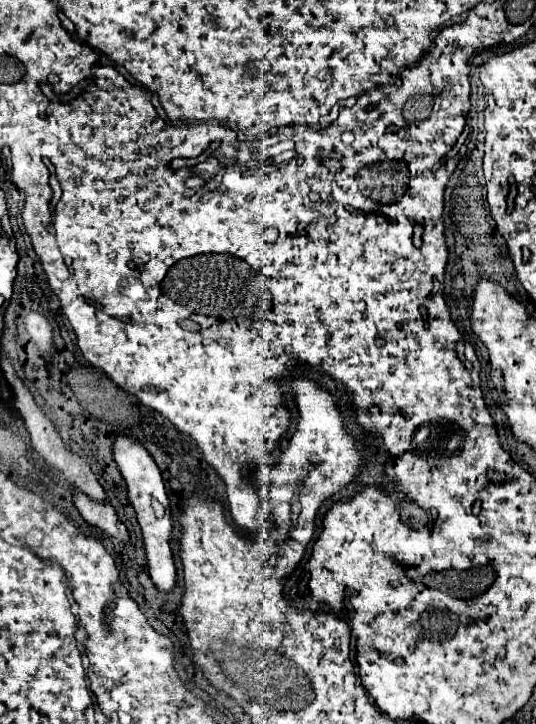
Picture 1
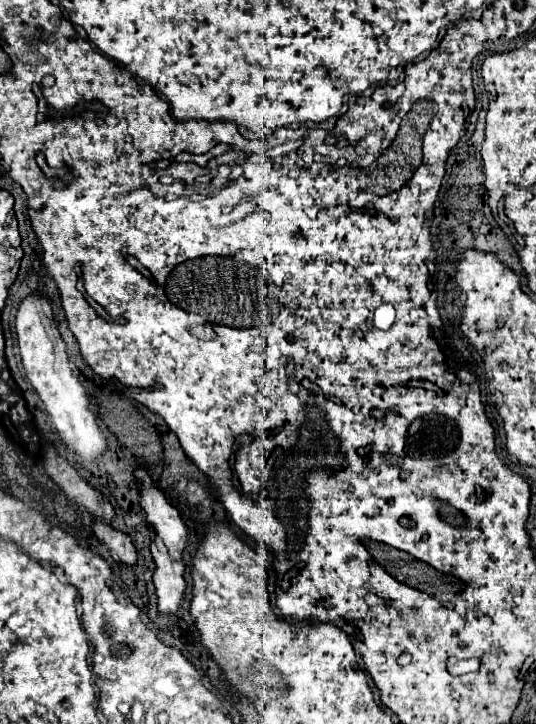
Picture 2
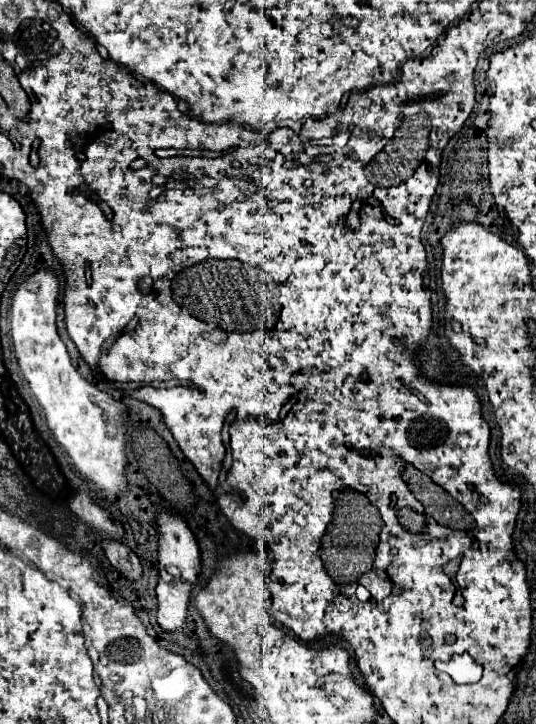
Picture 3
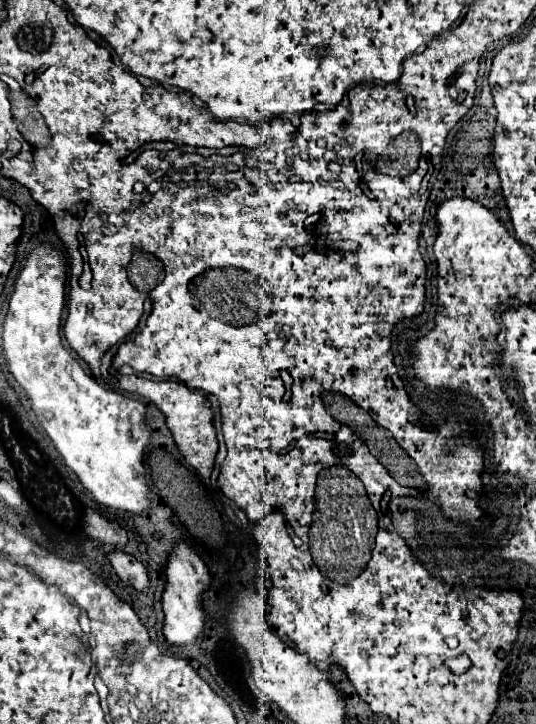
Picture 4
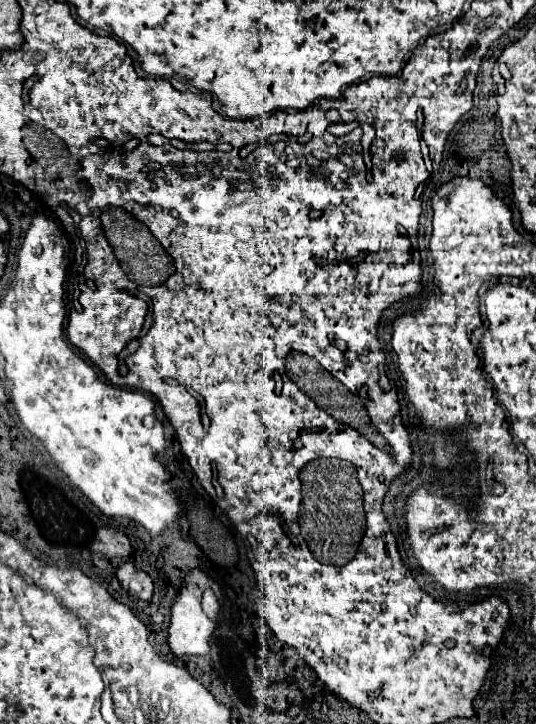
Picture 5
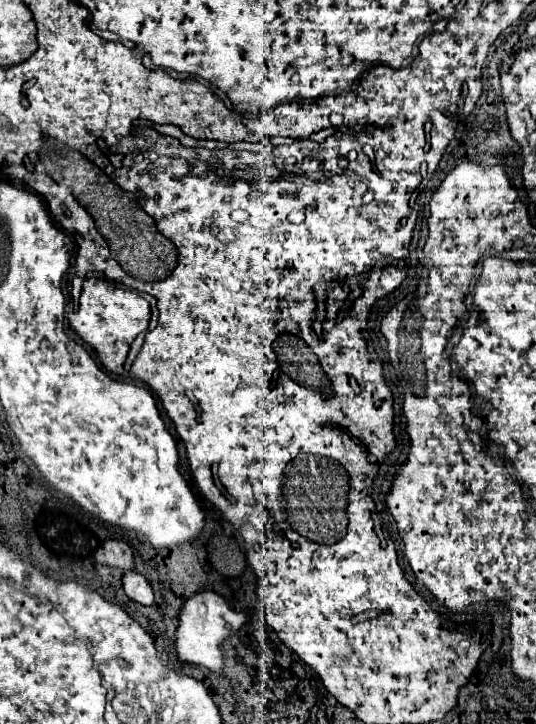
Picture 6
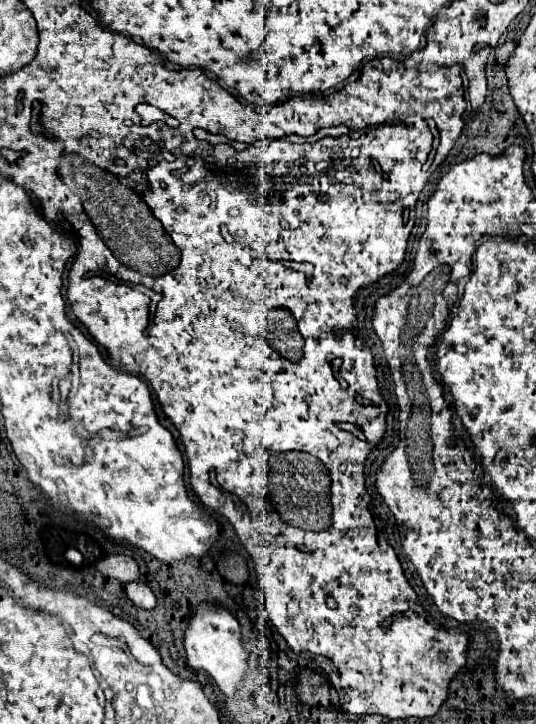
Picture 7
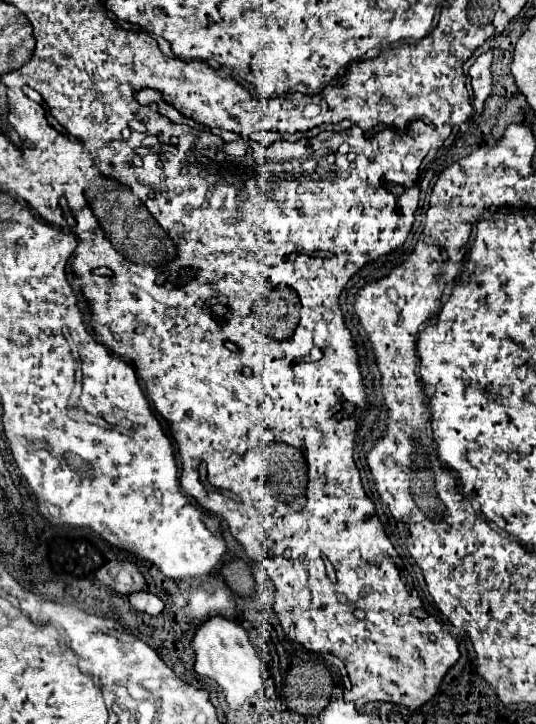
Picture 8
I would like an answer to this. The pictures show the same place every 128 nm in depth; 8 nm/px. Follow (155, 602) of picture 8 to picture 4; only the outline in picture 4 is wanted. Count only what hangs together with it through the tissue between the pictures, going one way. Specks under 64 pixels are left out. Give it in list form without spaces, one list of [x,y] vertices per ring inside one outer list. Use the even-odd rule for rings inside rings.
[[[112,552],[108,558],[110,558],[114,572],[118,574],[118,578],[124,584],[130,584],[136,590],[148,590],[150,588],[150,578],[146,574],[146,568],[134,556],[130,556],[126,552]]]

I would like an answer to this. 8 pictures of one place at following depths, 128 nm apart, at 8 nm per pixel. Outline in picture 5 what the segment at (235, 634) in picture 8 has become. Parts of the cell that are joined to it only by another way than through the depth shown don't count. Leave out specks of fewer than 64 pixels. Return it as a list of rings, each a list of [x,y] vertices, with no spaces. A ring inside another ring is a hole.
[[[192,570],[190,574],[186,574],[186,584],[180,590],[180,594],[178,594],[178,598],[172,606],[172,620],[170,620],[170,630],[168,630],[168,634],[170,634],[168,642],[170,642],[170,648],[176,656],[184,656],[184,654],[188,654],[188,656],[206,656],[206,654],[210,654],[210,636],[216,630],[216,622],[210,620],[200,606],[202,592],[206,588],[210,588],[220,600],[224,598],[220,586],[212,578],[208,578],[202,570]]]

